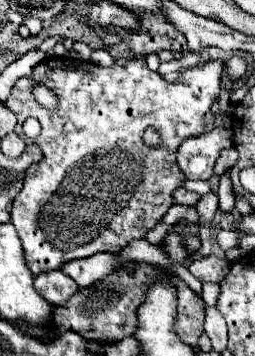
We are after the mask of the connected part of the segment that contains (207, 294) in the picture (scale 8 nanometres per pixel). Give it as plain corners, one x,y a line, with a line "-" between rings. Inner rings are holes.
203,283
202,285
202,298
204,300
204,304
208,306
208,308
212,308
212,306
216,306
216,300
218,300
218,296
220,294
220,286
217,283

